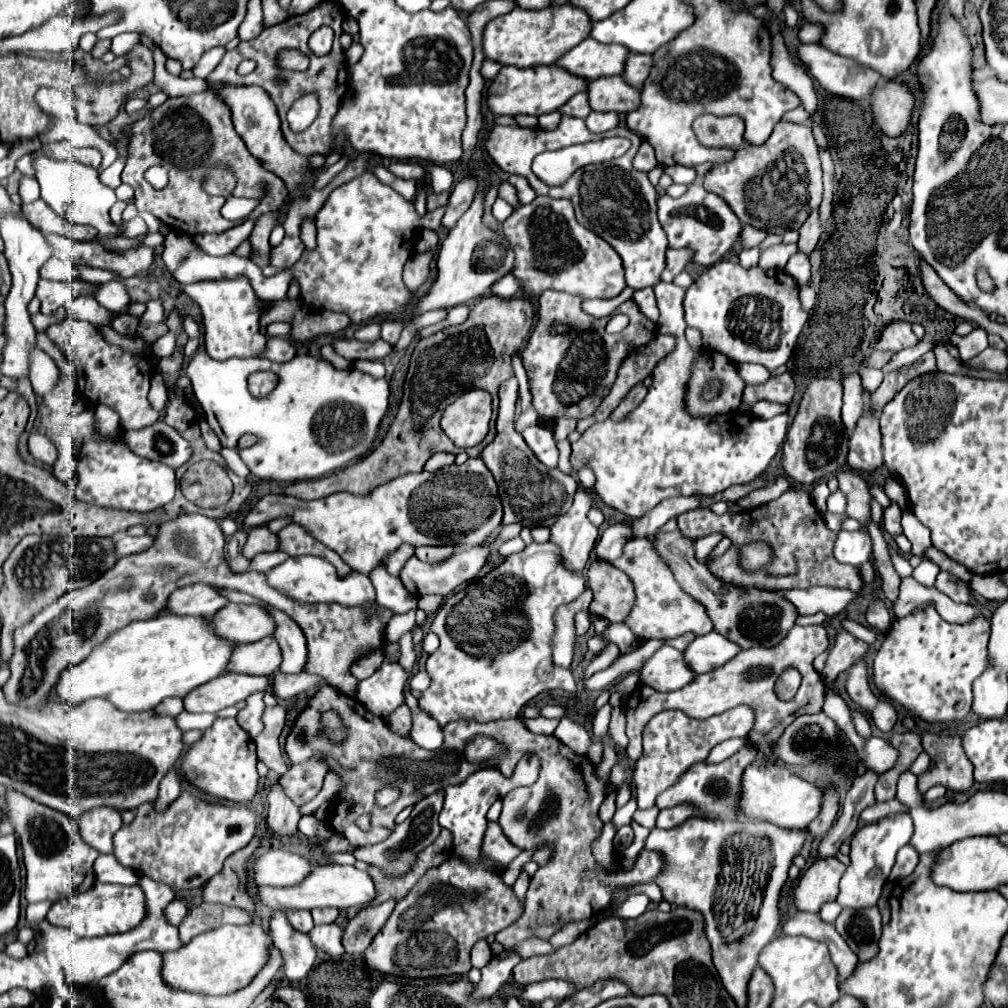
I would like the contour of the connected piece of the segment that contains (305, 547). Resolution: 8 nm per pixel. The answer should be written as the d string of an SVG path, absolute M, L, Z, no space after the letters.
M289 524L279 532L279 550L287 552L289 556L305 556L305 554L323 556L337 568L337 572L341 576L345 576L349 572L349 566L341 560L341 556L337 552L333 552L331 548L325 548L315 538L307 536L307 532L297 524Z

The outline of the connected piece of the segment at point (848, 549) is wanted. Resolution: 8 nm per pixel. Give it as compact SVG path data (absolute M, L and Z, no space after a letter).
M839 532L837 542L835 542L835 558L841 564L851 564L851 566L861 566L871 560L873 554L873 540L869 532Z

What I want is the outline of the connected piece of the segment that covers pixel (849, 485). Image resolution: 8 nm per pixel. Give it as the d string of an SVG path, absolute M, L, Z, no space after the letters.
M841 470L837 474L837 478L839 478L839 488L847 494L845 514L849 518L859 520L863 524L863 530L865 530L865 522L869 518L871 494L869 494L869 488L867 488L867 482L865 482L863 474L855 472L855 470Z

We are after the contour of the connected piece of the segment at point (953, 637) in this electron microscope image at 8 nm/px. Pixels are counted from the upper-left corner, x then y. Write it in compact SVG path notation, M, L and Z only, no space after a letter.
M929 604L927 608L911 612L909 616L897 618L893 622L873 662L873 684L877 690L883 692L887 700L901 704L905 710L913 712L925 722L941 724L951 720L963 720L971 708L971 684L989 664L987 636L989 622L983 616L969 624L949 624L935 612L935 606Z

